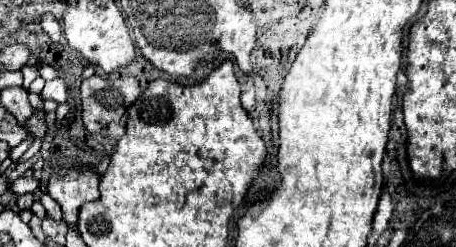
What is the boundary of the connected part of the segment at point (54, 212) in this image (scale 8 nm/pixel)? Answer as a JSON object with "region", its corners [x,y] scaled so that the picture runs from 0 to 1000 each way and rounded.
{"region":[[[94,781],[86,814],[96,834],[107,874],[114,874],[114,883],[123,891],[136,887],[134,838],[105,781]]]}

